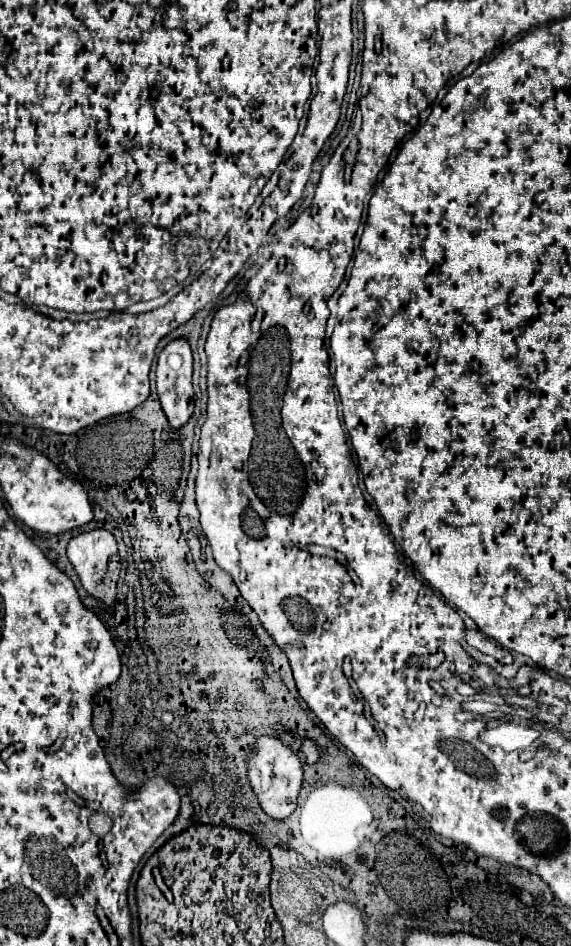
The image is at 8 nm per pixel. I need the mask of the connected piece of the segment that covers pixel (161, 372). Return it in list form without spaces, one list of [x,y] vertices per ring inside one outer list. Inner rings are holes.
[[[176,338],[164,346],[156,366],[156,386],[162,410],[172,428],[182,428],[194,412],[194,388],[192,388],[192,352],[186,338]]]

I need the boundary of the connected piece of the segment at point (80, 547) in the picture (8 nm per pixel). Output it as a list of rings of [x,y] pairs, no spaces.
[[[100,528],[100,530],[90,530],[90,532],[74,536],[68,544],[68,560],[78,572],[78,578],[82,586],[88,590],[88,594],[104,600],[106,604],[110,604],[116,598],[116,580],[118,580],[120,566],[114,566],[114,564],[118,564],[120,558],[118,558],[116,540],[108,530]]]

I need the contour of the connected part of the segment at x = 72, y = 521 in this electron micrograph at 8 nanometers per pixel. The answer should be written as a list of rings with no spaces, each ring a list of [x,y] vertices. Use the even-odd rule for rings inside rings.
[[[34,452],[34,462],[26,462],[26,476],[30,474],[34,474],[34,482],[4,480],[2,484],[6,490],[10,490],[4,494],[6,494],[6,502],[12,508],[12,514],[16,518],[22,518],[22,522],[28,528],[42,532],[42,534],[62,534],[62,532],[80,528],[92,520],[92,506],[90,506],[90,500],[82,484],[64,476],[44,454]],[[8,486],[16,486],[16,488],[8,488]]]

